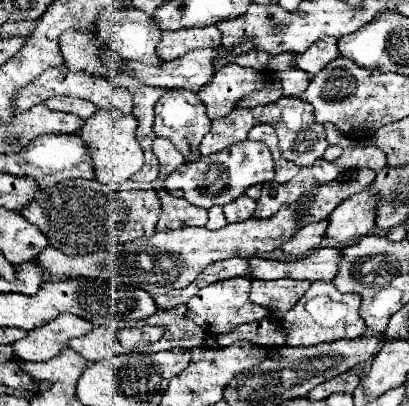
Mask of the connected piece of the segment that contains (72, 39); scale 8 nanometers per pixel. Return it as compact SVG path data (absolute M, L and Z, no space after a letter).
M69 31L67 35L63 35L63 39L59 39L59 43L61 43L65 65L71 67L73 71L79 69L103 77L111 75L111 71L105 69L101 65L101 59L97 57L97 51L101 47L97 35L79 35L79 31Z

